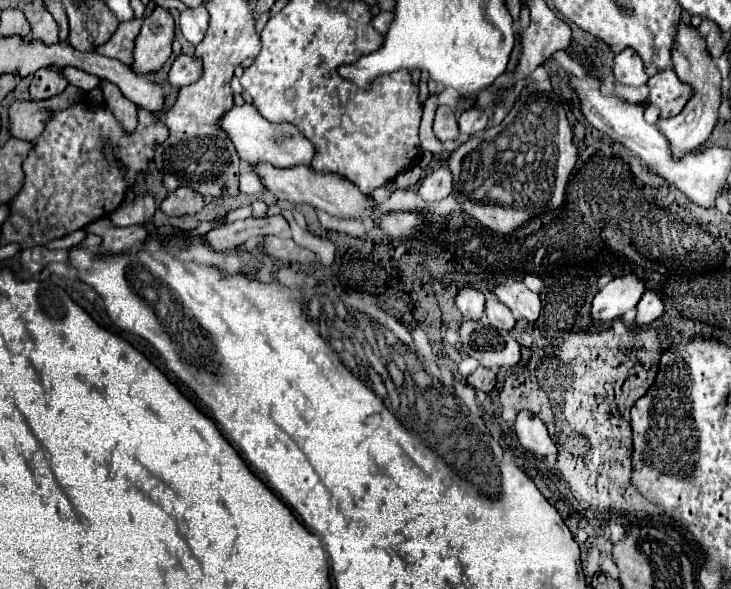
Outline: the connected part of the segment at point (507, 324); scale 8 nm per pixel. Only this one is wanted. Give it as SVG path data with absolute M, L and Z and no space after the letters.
M489 297L485 303L485 315L489 319L489 325L499 329L499 331L511 331L515 325L515 317L513 313L495 297Z

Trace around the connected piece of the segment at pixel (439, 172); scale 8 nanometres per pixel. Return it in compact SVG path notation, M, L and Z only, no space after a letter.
M435 169L419 183L419 195L423 197L423 201L429 203L445 199L451 193L451 189L453 189L453 181L449 169Z

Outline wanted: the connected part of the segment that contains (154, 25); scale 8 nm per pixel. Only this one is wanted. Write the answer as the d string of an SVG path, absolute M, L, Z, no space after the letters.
M157 7L143 19L141 33L135 41L135 63L137 73L153 73L163 67L171 55L171 41L175 35L175 23L169 11Z

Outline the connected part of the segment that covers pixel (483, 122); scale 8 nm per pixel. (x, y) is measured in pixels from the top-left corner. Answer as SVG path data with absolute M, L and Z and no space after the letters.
M471 107L459 117L459 131L465 135L477 135L479 131L487 129L487 123L489 123L489 117L481 109Z

